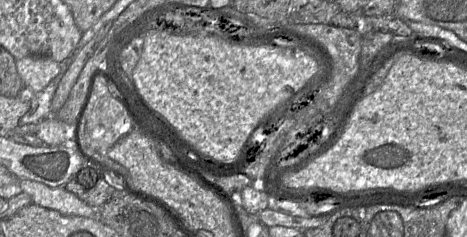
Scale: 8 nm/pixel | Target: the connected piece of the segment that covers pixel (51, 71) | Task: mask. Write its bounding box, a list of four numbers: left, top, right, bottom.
[16,56,62,93]

